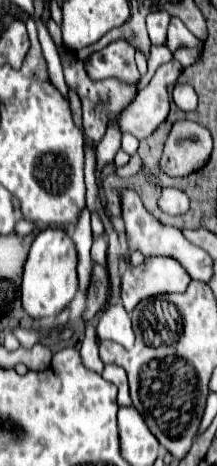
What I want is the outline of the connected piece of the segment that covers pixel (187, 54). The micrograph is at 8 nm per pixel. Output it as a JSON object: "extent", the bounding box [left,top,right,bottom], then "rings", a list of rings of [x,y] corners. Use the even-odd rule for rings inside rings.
{"extent":[173,48,199,66],"rings":[[[181,48],[181,50],[177,50],[173,56],[175,56],[183,66],[187,66],[187,64],[195,64],[195,62],[199,60],[199,50],[197,50],[197,48]]]}

